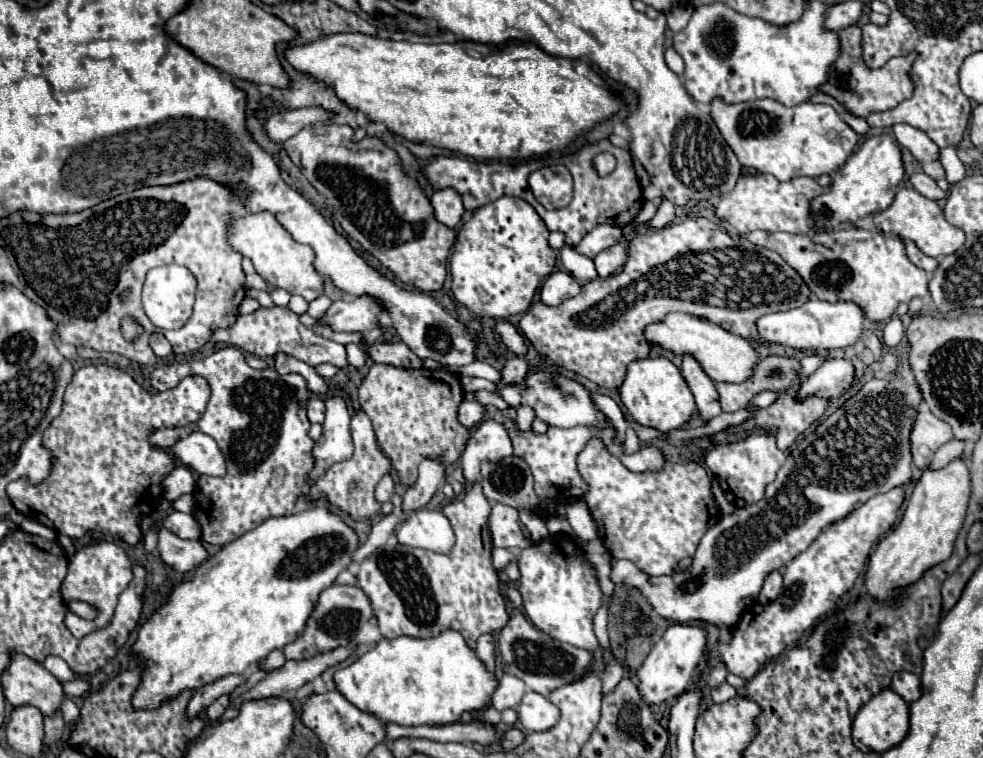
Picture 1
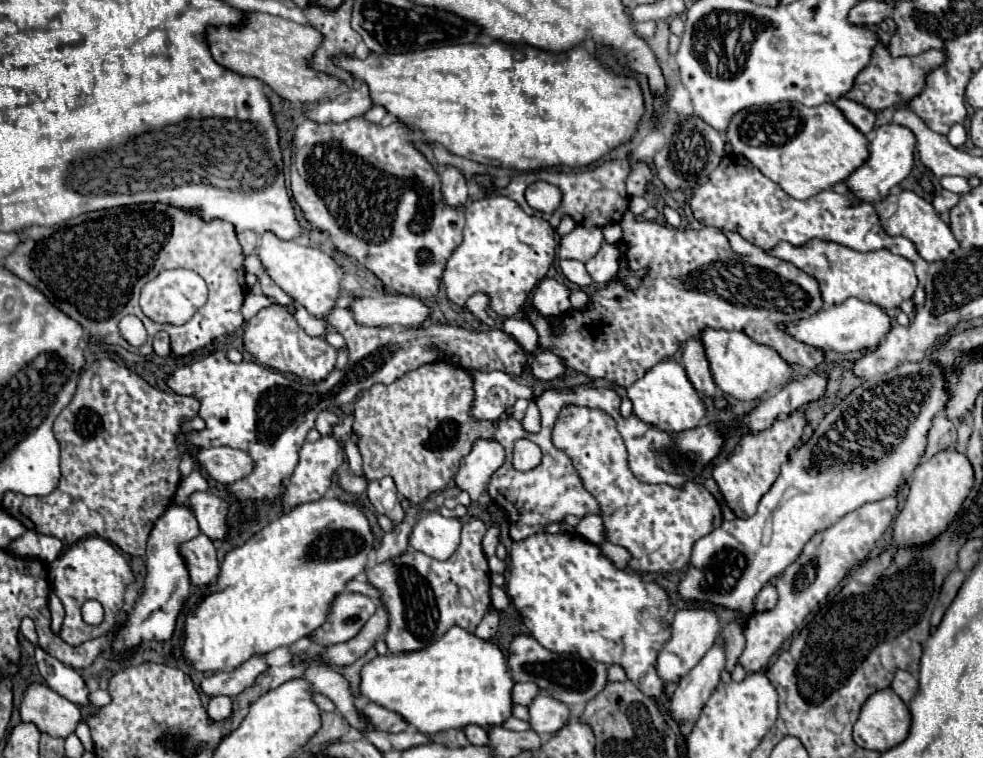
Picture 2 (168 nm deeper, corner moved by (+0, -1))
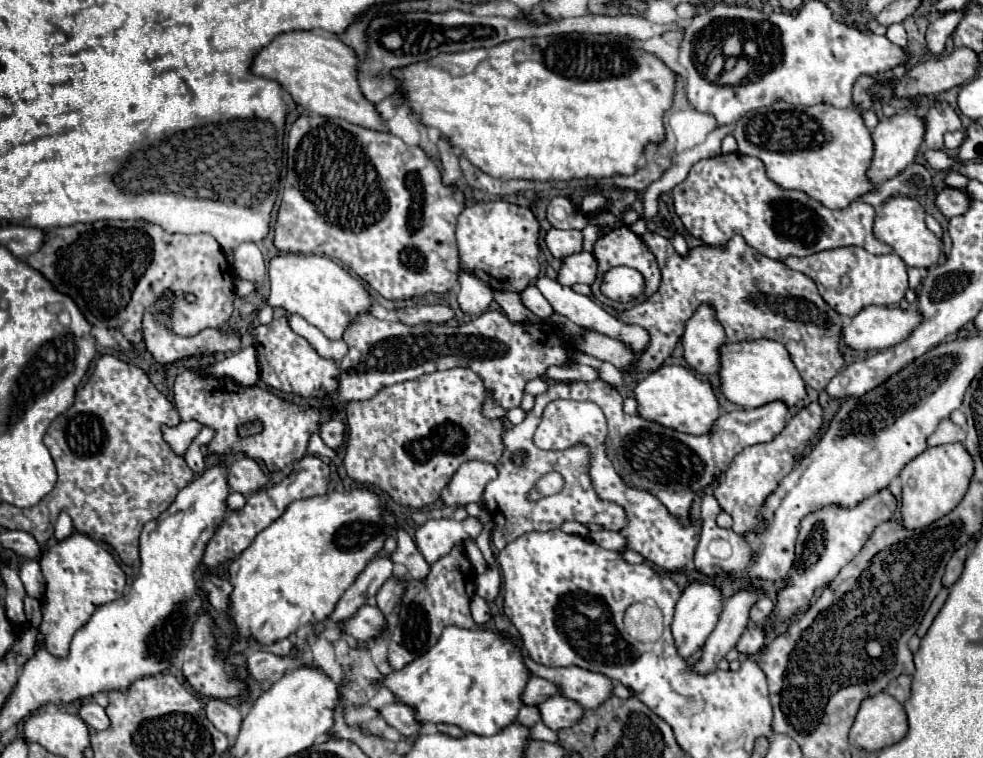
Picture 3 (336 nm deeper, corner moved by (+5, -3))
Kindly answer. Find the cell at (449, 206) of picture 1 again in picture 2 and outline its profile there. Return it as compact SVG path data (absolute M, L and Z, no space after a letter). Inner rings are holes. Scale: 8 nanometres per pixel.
M446 167L442 177L442 195L450 207L464 205L468 199L468 181L456 167Z

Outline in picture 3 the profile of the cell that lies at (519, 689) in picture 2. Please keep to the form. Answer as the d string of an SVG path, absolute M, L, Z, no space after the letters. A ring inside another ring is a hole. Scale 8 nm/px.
M531 675L531 679L527 681L525 691L521 693L521 701L523 701L523 705L539 705L553 695L557 695L555 685L551 685L549 681L545 681L541 677Z

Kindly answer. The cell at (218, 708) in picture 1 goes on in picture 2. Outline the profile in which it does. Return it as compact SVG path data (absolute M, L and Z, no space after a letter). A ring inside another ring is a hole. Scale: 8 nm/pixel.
M216 695L210 699L210 705L206 711L214 721L224 721L232 715L232 699L226 695Z

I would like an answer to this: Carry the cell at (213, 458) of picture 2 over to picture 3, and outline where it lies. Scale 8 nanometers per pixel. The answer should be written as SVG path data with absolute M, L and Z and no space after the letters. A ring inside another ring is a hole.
M237 457L229 465L227 479L229 479L229 487L233 487L233 491L239 491L243 495L253 493L267 483L267 475L259 467L259 463L249 457Z

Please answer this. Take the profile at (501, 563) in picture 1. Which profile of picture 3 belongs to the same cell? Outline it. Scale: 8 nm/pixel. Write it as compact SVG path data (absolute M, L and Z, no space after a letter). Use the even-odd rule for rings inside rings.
M497 565L487 567L485 573L477 575L475 583L477 583L477 591L475 593L481 595L485 601L493 601L499 595L499 589L501 589L501 573L499 573L499 567Z

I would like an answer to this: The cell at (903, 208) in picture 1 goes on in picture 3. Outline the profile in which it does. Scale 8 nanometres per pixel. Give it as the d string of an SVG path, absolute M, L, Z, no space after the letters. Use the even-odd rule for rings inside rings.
M895 195L891 199L887 199L877 215L875 215L875 225L873 225L873 233L879 241L891 245L895 249L895 253L907 263L907 267L931 267L939 261L941 257L941 247L943 241L939 237L935 237L935 233L931 233L925 225L925 209L921 207L919 201L905 197L905 195Z

